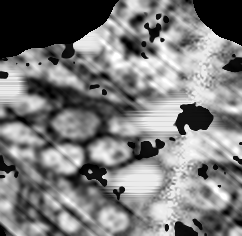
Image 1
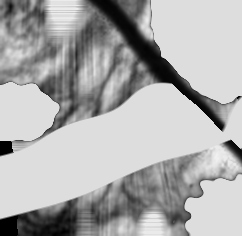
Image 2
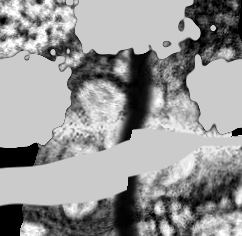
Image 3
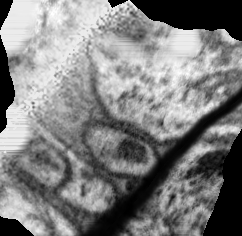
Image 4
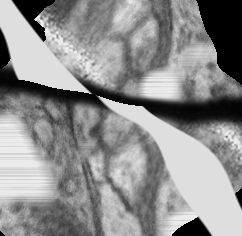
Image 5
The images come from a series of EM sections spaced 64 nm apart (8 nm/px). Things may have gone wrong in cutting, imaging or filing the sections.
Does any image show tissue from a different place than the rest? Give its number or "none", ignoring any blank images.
4

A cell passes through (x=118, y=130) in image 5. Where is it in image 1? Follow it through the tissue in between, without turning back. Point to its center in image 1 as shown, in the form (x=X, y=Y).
(x=111, y=152)

